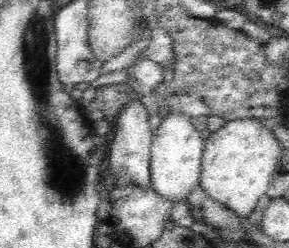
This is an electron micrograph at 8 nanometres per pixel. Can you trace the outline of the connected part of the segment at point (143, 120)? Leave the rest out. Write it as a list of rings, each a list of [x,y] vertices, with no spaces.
[[[134,95],[123,108],[119,115],[113,121],[114,139],[109,144],[107,152],[109,154],[109,172],[113,186],[125,186],[131,184],[135,186],[150,186],[150,148],[154,132],[150,128],[150,114],[147,107],[140,101],[138,95]]]

